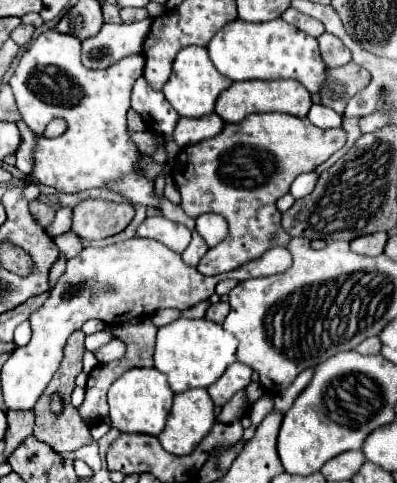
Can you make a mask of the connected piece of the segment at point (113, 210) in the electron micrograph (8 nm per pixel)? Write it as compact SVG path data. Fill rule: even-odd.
M87 198L73 208L73 232L83 240L101 240L119 234L133 220L131 204Z

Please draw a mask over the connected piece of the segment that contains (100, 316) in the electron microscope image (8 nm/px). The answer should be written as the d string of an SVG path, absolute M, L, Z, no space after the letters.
M135 236L103 248L89 246L67 262L65 274L59 278L45 304L29 316L33 330L29 344L17 348L3 364L1 390L5 404L13 410L33 408L63 360L63 346L67 344L67 338L75 330L81 330L81 326L91 318L107 324L119 324L131 318L149 316L161 308L187 310L189 306L207 300L221 280L233 278L243 282L257 276L283 274L289 268L291 252L287 248L271 248L263 254L263 258L247 262L237 270L217 276L203 276L197 268L187 266L177 252L169 250L157 240Z

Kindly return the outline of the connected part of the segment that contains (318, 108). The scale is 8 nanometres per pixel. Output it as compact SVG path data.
M313 104L307 118L321 130L341 126L341 114L335 114L335 110L329 110L329 106L323 104Z

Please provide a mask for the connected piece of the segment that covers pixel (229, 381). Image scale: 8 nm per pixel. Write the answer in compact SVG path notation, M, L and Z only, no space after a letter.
M233 362L225 374L215 382L211 384L211 388L207 388L207 392L211 394L213 402L217 406L223 406L227 404L239 390L247 388L247 384L251 382L251 374L253 370L241 362Z

